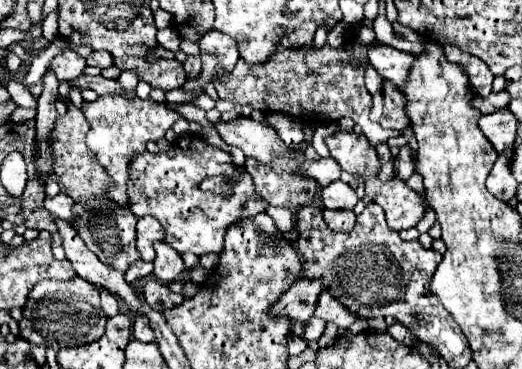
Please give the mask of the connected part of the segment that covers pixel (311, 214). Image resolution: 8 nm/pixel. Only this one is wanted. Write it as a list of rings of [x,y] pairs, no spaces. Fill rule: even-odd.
[[[376,203],[366,205],[350,233],[330,231],[318,205],[300,207],[296,211],[296,233],[298,237],[292,239],[290,245],[302,263],[298,279],[322,281],[324,291],[332,293],[332,297],[338,299],[350,313],[356,313],[356,317],[362,319],[382,315],[393,316],[397,320],[398,311],[408,311],[409,286],[411,289],[414,285],[419,287],[420,278],[429,281],[442,261],[440,253],[424,249],[418,240],[411,243],[402,241],[396,231],[390,231],[382,215],[382,207]]]

